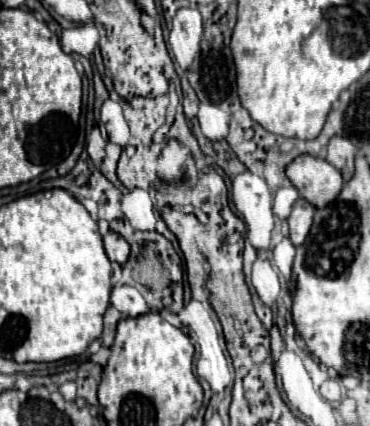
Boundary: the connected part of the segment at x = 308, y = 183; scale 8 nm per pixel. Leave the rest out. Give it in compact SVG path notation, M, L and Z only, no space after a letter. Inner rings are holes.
M312 155L296 157L286 167L286 175L298 189L298 193L316 209L332 203L340 195L340 189L344 185L344 179L336 167Z

